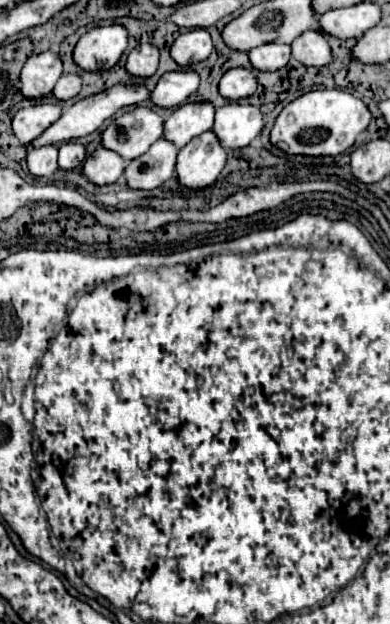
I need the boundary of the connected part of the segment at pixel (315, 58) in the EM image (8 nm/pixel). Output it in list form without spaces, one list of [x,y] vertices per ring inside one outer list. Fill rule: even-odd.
[[[305,31],[291,43],[293,57],[305,67],[323,67],[331,63],[331,47],[319,31]]]

